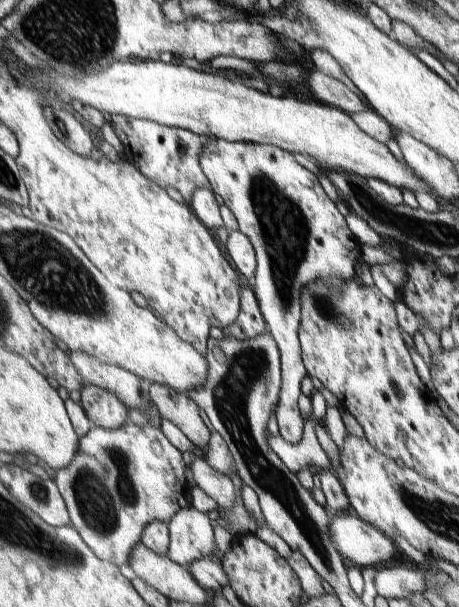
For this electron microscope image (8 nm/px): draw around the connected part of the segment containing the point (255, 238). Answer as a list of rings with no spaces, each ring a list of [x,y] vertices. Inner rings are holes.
[[[209,138],[199,146],[197,164],[213,196],[221,196],[223,206],[235,216],[239,232],[255,252],[253,286],[249,288],[267,334],[277,346],[281,366],[281,390],[273,414],[279,436],[289,444],[297,444],[307,424],[297,408],[301,382],[307,378],[299,346],[301,292],[305,286],[321,282],[333,294],[341,294],[341,286],[353,280],[357,264],[363,262],[361,244],[353,238],[337,204],[325,196],[319,178],[305,170],[291,152],[269,144]]]

